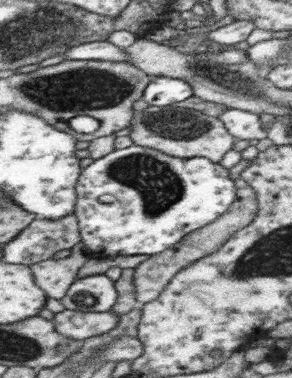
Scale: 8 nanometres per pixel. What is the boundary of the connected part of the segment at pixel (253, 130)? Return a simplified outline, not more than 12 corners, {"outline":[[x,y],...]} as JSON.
{"outline":[[227,108],[217,116],[235,139],[259,140],[257,114]]}

